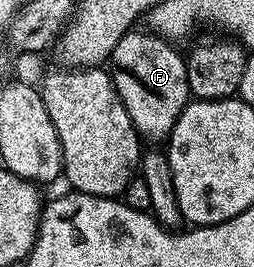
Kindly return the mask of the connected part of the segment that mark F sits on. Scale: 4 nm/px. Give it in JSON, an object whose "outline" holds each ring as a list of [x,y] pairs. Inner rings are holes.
{"outline":[[[131,29],[127,35],[120,37],[108,63],[112,68],[114,87],[124,109],[128,109],[128,117],[139,136],[165,140],[192,99],[188,89],[186,61],[183,52],[178,52],[173,42],[149,30],[138,30]]]}

